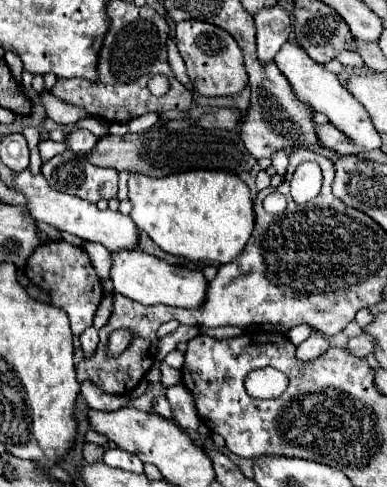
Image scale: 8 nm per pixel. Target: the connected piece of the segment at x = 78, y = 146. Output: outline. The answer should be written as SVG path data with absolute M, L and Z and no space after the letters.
M76 129L66 135L66 145L74 153L88 153L90 149L94 149L96 143L98 143L98 137L94 137L90 131L84 131L84 129Z

